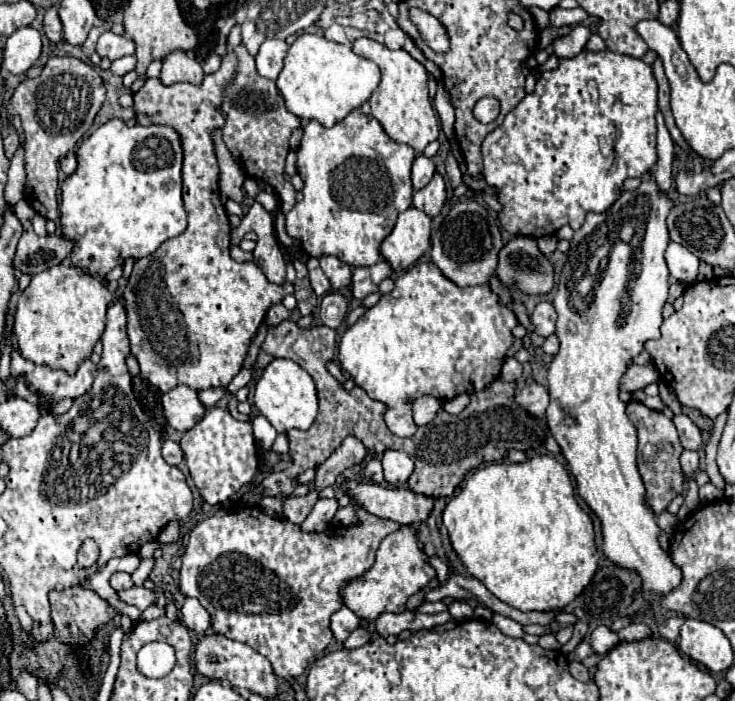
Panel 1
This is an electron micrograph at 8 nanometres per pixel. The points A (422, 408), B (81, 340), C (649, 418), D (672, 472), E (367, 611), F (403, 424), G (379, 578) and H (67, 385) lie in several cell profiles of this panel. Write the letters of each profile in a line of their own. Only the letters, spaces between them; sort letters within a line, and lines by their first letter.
A
B
C D
E G
F
H

